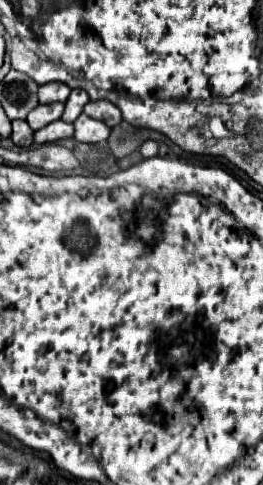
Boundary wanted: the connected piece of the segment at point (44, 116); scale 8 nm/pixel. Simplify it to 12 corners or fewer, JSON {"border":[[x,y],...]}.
{"border":[[63,103],[37,105],[27,123],[33,131],[61,119]]}

